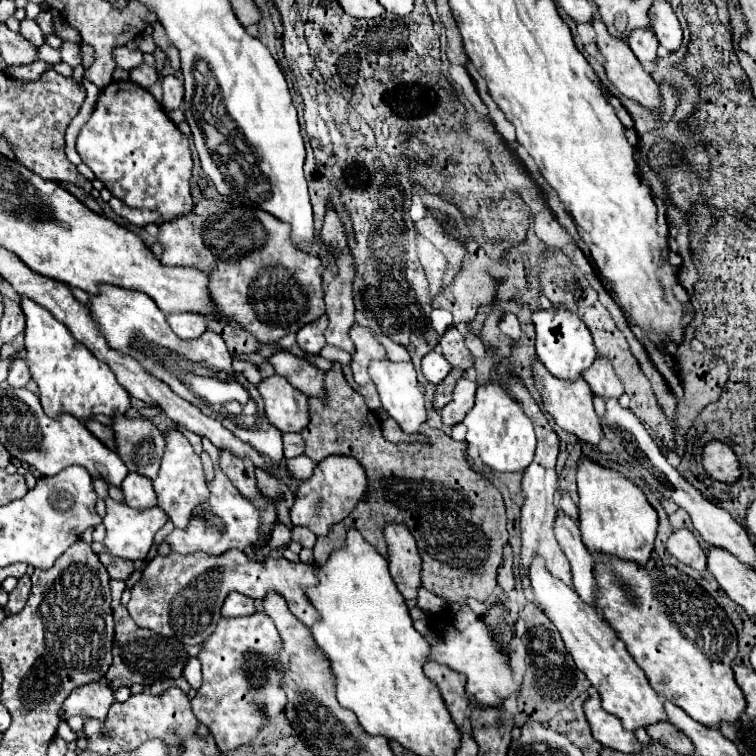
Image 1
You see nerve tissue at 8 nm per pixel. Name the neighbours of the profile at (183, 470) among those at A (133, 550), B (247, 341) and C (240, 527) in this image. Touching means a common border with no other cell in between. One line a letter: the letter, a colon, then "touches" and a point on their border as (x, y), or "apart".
A: touches (163, 511)
B: apart
C: touches (196, 507)

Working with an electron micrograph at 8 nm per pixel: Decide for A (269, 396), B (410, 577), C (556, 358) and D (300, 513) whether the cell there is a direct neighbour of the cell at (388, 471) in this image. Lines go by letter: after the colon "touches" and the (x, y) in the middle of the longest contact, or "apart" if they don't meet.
A: touches (308, 414)
B: touches (414, 540)
C: apart
D: touches (366, 489)

